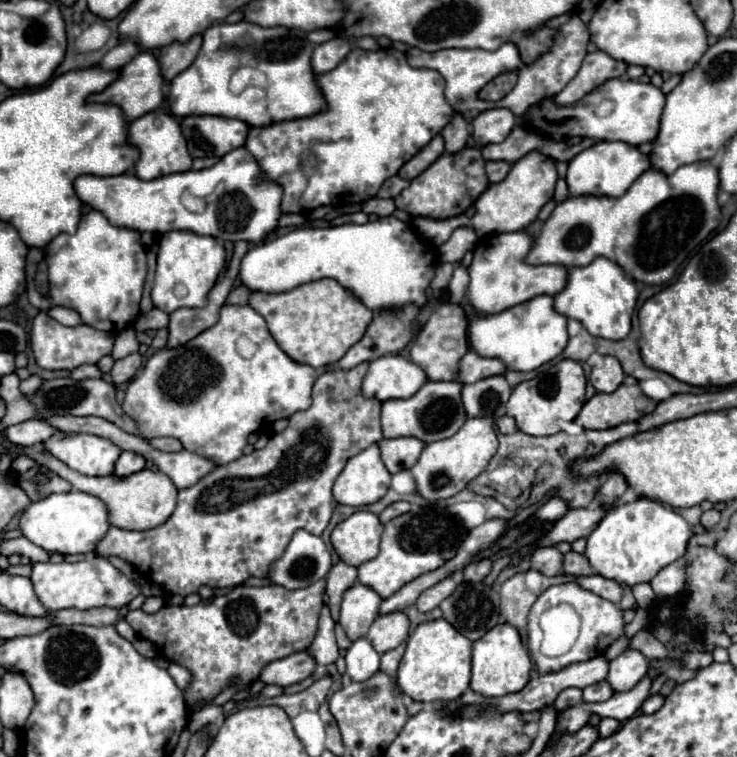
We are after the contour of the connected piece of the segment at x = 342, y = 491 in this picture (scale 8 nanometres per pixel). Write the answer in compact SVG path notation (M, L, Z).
M378 443L348 459L334 483L334 499L342 505L364 507L376 503L390 489L392 475L386 469Z

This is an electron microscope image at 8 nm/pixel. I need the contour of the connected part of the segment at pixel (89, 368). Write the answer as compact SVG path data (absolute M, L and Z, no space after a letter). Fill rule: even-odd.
M80 365L78 369L70 371L70 377L80 381L80 379L86 379L86 377L102 377L102 373L98 373L96 365Z

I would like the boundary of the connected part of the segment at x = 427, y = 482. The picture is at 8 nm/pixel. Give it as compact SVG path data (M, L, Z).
M470 417L454 437L426 445L418 463L410 469L418 483L418 493L428 501L460 493L474 477L478 477L486 469L496 449L498 449L498 439L496 439L494 421L486 421L486 417Z

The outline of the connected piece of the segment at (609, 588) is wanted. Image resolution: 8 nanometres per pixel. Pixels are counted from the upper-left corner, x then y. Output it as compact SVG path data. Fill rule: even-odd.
M590 575L590 577L576 577L576 583L586 589L592 591L596 595L600 595L602 599L608 599L612 603L620 603L622 599L622 587L616 581L610 581L606 577L600 575Z

